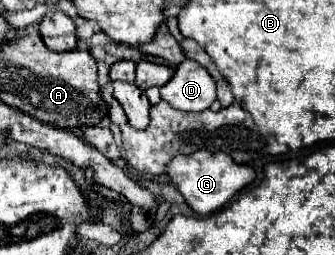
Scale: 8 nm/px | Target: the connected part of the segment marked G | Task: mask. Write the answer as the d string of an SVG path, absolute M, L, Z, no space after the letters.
M197 151L195 155L179 155L167 165L167 173L185 197L187 205L199 213L209 215L217 209L221 209L235 193L239 193L243 187L247 187L255 179L255 171L249 165L237 165L229 155L223 153L209 153L209 151Z

